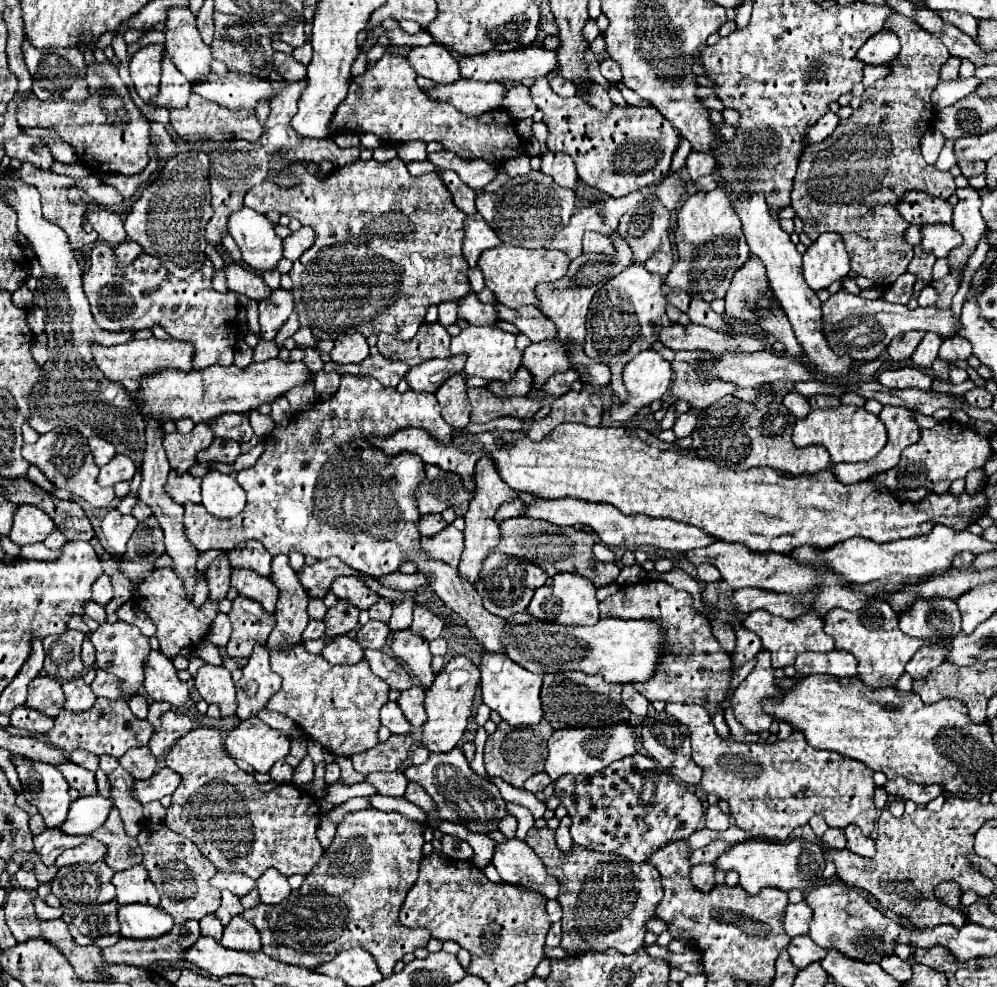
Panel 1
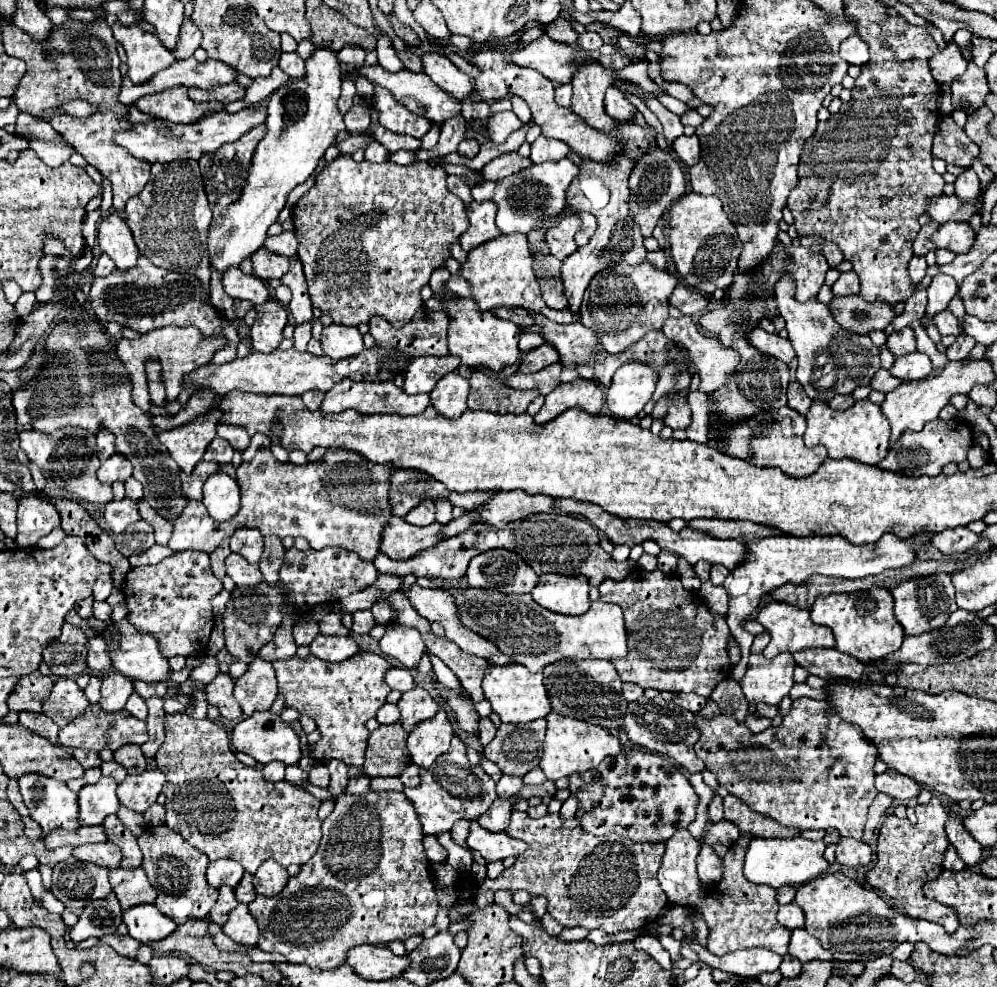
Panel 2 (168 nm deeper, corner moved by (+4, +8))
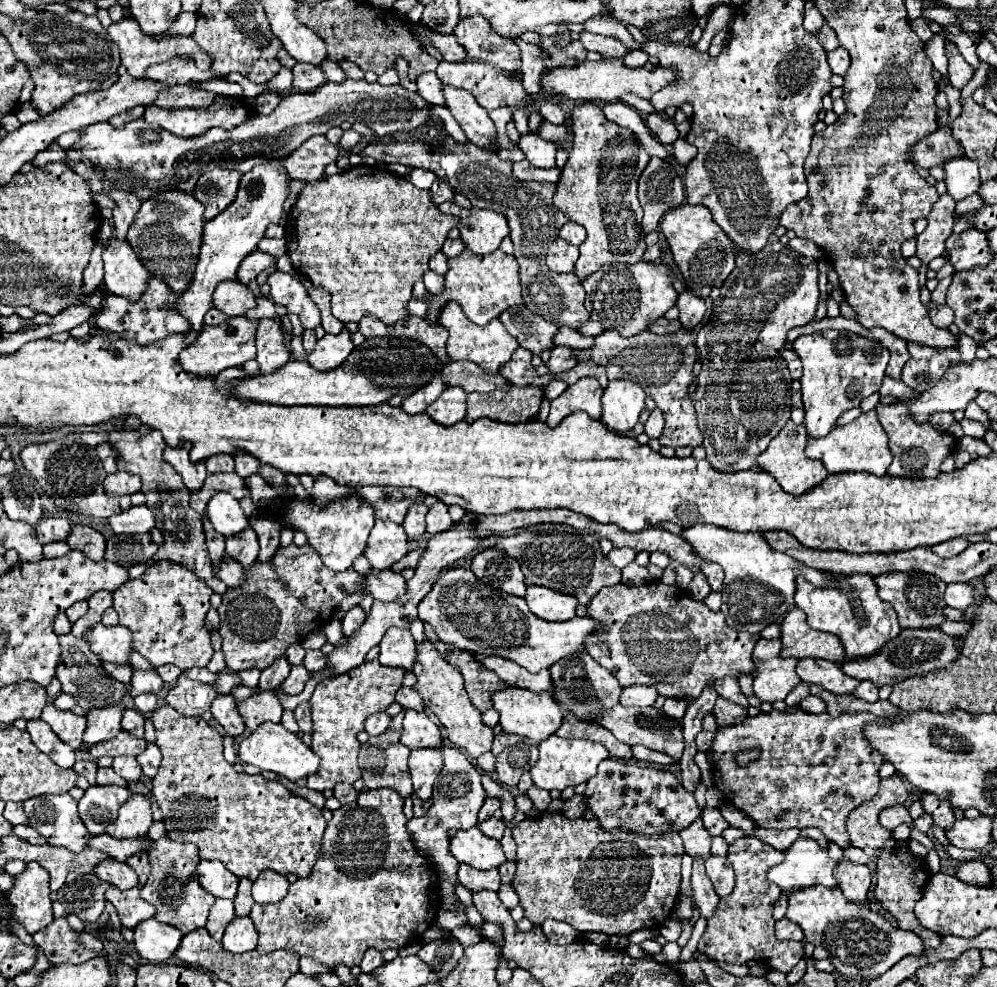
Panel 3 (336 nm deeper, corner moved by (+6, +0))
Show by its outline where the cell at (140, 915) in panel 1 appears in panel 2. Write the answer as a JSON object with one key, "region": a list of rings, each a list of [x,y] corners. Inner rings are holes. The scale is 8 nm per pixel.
{"region":[[[153,904],[131,906],[123,912],[123,922],[129,930],[129,936],[139,942],[153,942],[169,936],[177,924],[161,914]]]}

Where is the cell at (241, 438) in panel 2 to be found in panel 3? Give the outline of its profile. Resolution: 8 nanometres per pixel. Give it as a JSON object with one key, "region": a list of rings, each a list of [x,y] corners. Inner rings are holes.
{"region":[[[239,454],[235,458],[235,472],[241,476],[241,478],[249,478],[253,474],[259,472],[259,462],[257,458],[249,458],[249,454]]]}

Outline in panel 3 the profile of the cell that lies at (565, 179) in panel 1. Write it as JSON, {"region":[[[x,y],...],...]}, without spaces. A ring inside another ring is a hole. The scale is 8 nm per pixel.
{"region":[[[527,132],[521,134],[521,140],[517,144],[525,158],[537,166],[537,168],[553,168],[555,166],[555,152],[557,152],[557,144],[541,138],[537,132]]]}

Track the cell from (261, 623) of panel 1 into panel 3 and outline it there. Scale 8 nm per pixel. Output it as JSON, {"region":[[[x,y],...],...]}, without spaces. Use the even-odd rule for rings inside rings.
{"region":[[[309,544],[279,546],[271,562],[257,560],[245,570],[245,582],[237,588],[229,588],[217,608],[221,616],[221,652],[227,668],[241,672],[271,666],[291,644],[303,642],[309,632],[323,628],[339,602],[355,588],[361,590],[361,578],[363,576],[353,568],[345,572],[329,570]]]}

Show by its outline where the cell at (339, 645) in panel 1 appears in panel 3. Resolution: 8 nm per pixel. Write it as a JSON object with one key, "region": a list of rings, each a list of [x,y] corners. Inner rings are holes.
{"region":[[[307,650],[305,660],[303,660],[303,666],[305,666],[309,672],[319,672],[319,670],[323,670],[323,666],[325,666],[325,654],[323,654],[321,650]]]}

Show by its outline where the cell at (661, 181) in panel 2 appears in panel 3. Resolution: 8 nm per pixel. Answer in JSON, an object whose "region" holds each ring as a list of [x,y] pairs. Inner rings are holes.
{"region":[[[651,158],[649,166],[641,174],[639,202],[645,212],[643,232],[657,230],[665,212],[685,202],[685,186],[675,166],[663,158]]]}

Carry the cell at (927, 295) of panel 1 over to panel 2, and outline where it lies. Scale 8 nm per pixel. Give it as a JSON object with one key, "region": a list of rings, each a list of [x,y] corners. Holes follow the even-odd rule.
{"region":[[[945,274],[933,276],[933,280],[927,288],[927,308],[925,308],[923,318],[919,320],[923,328],[933,320],[935,314],[939,314],[941,310],[947,308],[947,302],[955,296],[955,292],[957,292],[957,284],[951,276],[945,276]]]}

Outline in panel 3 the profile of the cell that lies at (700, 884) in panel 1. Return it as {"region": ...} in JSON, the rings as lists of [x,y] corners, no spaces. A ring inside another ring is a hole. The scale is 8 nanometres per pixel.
{"region":[[[709,856],[709,860],[705,862],[707,868],[707,876],[713,882],[715,892],[723,898],[729,896],[733,886],[735,886],[735,878],[733,878],[733,866],[729,864],[727,858],[719,858],[719,856]]]}

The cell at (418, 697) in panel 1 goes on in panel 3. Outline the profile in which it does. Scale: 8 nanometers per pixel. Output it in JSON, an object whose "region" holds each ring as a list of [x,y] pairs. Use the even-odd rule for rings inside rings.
{"region":[[[415,710],[405,712],[401,742],[411,750],[443,748],[439,726],[425,712],[415,712]]]}

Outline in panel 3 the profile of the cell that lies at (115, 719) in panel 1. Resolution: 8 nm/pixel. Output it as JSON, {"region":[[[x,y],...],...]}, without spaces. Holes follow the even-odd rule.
{"region":[[[121,730],[117,734],[117,738],[109,740],[109,742],[99,742],[97,746],[93,746],[93,750],[87,750],[95,760],[101,756],[121,756],[121,754],[131,754],[131,756],[139,756],[143,750],[147,748],[145,740],[133,738],[133,734],[125,734],[125,730]]]}

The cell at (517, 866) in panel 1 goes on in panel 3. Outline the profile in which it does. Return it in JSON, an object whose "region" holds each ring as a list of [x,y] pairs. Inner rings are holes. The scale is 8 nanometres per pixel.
{"region":[[[477,826],[469,830],[457,830],[451,836],[449,850],[457,858],[457,862],[469,864],[477,870],[491,870],[505,862],[499,840],[485,836]]]}

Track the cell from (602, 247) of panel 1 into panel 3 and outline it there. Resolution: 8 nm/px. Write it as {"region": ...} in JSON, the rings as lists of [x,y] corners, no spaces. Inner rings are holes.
{"region":[[[567,222],[567,224],[559,230],[559,236],[561,236],[563,240],[579,246],[579,244],[583,244],[583,240],[585,240],[585,228],[579,226],[577,222]]]}

